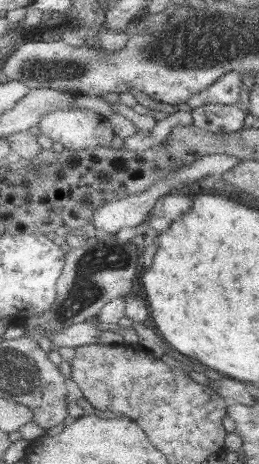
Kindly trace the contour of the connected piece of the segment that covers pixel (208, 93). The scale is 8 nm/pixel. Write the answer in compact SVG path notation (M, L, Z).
M230 71L228 74L223 75L223 77L220 77L205 91L188 99L187 104L190 109L214 103L238 105L239 99L241 99L242 85L241 72Z

